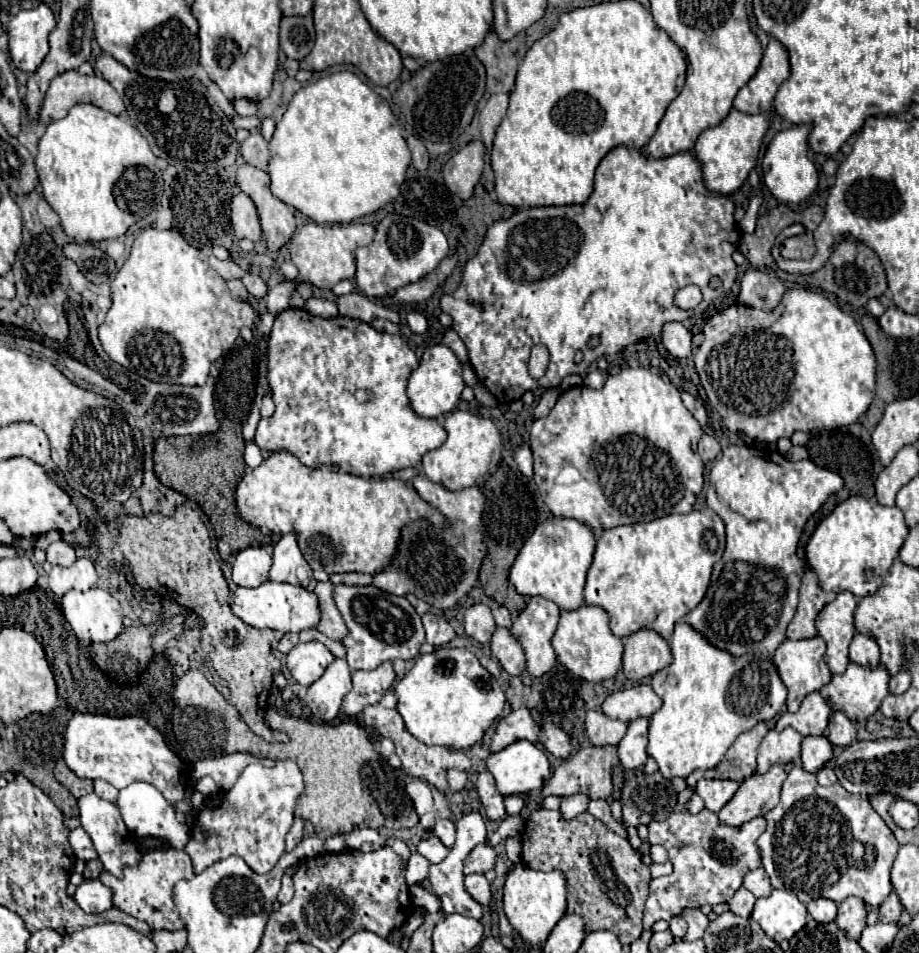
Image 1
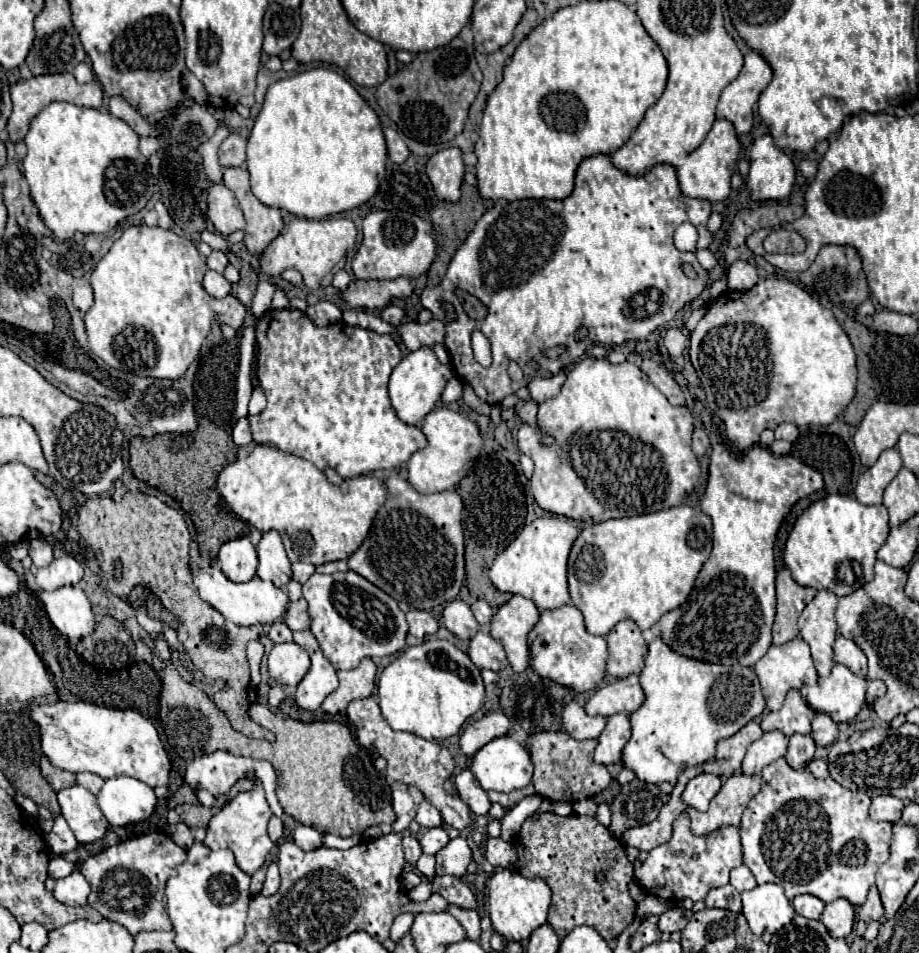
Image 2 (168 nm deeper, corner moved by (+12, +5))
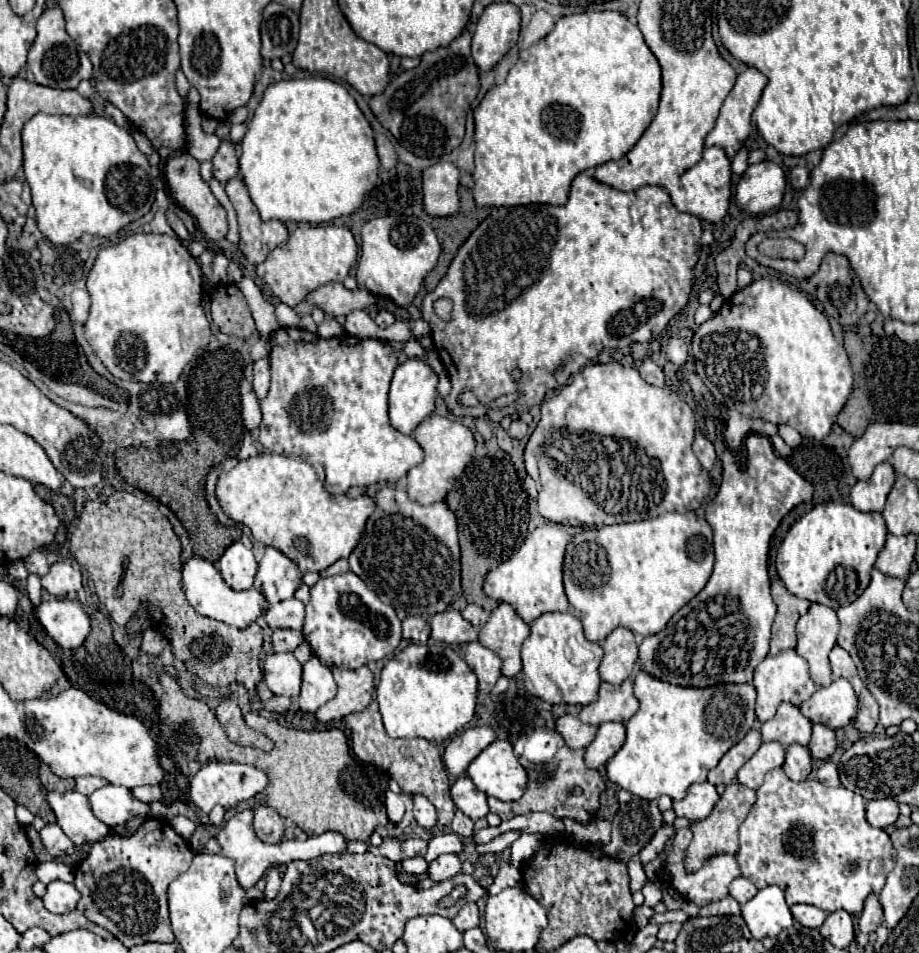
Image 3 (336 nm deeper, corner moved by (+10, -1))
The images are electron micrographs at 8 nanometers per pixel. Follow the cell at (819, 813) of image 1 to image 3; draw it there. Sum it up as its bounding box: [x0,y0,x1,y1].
[737,768,895,914]

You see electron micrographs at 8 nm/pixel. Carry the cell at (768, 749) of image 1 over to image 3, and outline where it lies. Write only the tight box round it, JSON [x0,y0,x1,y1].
[737,742,785,790]

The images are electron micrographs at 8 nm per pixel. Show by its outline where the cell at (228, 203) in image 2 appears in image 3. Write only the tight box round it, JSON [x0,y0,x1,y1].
[165,152,227,242]

